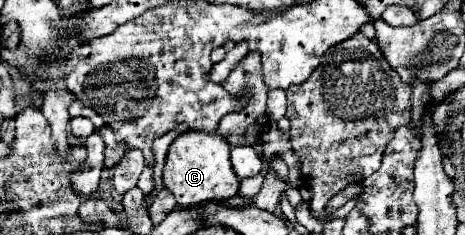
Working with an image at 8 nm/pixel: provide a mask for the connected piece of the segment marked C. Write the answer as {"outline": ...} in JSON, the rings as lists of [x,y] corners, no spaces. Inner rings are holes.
{"outline":[[[186,131],[172,143],[168,149],[166,165],[164,165],[164,185],[176,197],[180,207],[192,207],[200,201],[208,201],[212,197],[230,199],[238,193],[240,179],[236,177],[230,163],[230,145],[218,133],[204,131]]]}

